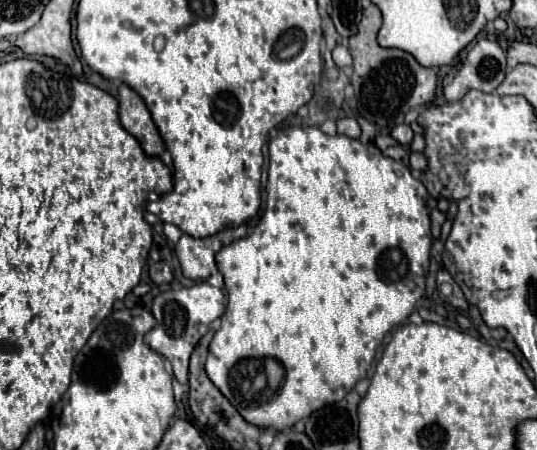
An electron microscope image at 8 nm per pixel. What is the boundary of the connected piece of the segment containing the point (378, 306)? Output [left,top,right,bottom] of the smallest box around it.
[205,127,431,429]

